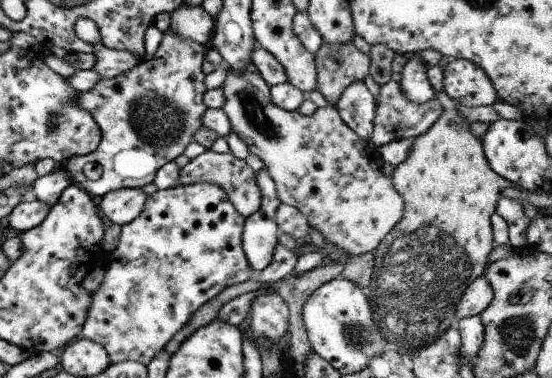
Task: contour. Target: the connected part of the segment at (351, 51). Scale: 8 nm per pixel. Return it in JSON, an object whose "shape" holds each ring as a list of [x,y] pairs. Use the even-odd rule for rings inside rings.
{"shape":[[[323,43],[315,56],[317,90],[328,104],[335,106],[342,92],[352,82],[364,80],[369,74],[370,56],[360,52],[354,44]]]}

